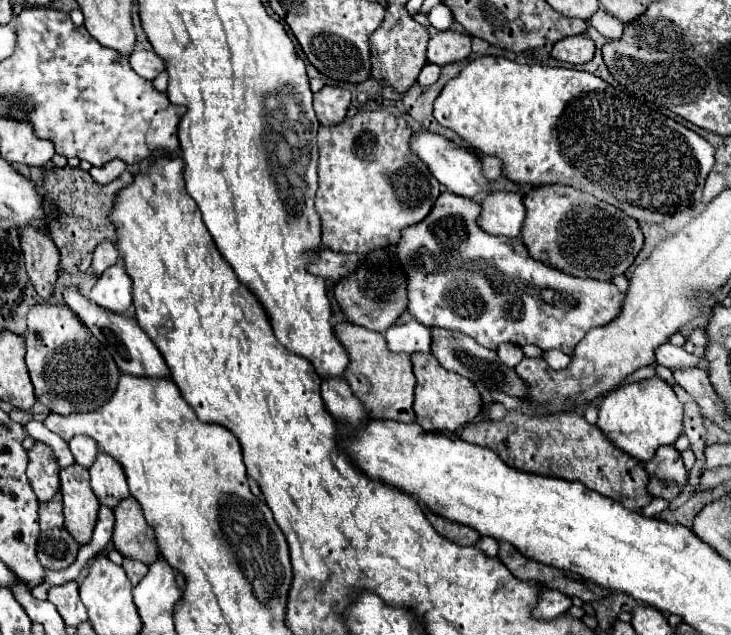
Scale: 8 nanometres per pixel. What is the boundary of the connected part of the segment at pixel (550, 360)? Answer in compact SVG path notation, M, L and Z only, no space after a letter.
M559 350L545 351L542 357L553 370L564 369L571 362L571 357L564 354L563 352L560 352Z

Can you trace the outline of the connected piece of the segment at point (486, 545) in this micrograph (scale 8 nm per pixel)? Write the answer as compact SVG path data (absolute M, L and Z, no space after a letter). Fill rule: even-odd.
M482 536L482 538L476 542L476 548L480 548L486 556L496 556L496 554L498 554L498 544L496 544L494 538Z

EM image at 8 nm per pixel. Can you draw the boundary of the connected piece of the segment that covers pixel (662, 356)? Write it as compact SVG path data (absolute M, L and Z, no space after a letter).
M670 342L658 346L656 350L656 362L660 366L666 366L670 370L674 368L686 368L686 366L702 366L708 368L708 362L704 356L696 356L696 354L688 354L682 346L674 346Z

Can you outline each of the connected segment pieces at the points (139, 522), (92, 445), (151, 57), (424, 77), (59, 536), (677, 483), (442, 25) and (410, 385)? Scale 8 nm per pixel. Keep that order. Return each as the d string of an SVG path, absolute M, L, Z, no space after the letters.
M128 496L114 508L114 546L122 556L152 564L158 556L158 544L154 530L148 526L136 498Z
M74 436L70 440L70 450L72 450L76 462L80 466L84 466L84 468L90 468L94 464L96 454L98 454L96 442L92 438L88 438L88 436Z
M150 50L150 52L132 52L130 66L138 76L142 76L146 80L154 80L160 72L166 70L166 60L162 56L158 56L154 50Z
M426 64L426 66L422 68L420 76L418 76L418 82L420 82L422 86L430 86L430 84L434 84L434 82L438 80L438 76L440 76L440 66L436 66L436 64Z
M62 496L40 504L40 538L38 560L46 570L68 568L78 554L80 544L64 528Z
M660 446L656 450L656 456L650 462L646 462L646 472L650 476L650 480L648 480L648 492L652 496L670 500L670 498L678 496L678 492L686 486L686 476L688 474L686 474L686 468L682 464L682 456L680 456L680 452L674 446Z
M442 6L442 16L440 18L430 18L430 12L428 12L428 22L434 26L434 28L438 28L438 30L446 30L446 28L450 28L450 24L452 24L452 14L450 14L450 10L446 8L446 6Z
M340 322L334 332L350 356L350 366L346 368L346 382L350 384L356 398L364 404L366 412L374 420L394 420L394 422L414 422L414 374L408 354L392 352L380 332L368 328Z

